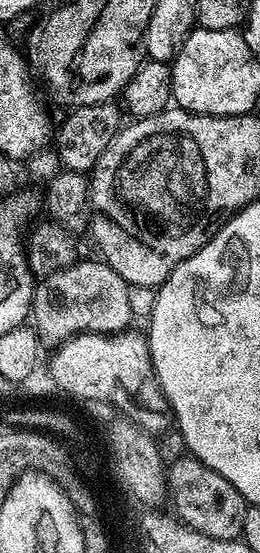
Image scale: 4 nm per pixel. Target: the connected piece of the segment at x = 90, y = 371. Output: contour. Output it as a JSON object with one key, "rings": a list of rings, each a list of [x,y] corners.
{"rings":[[[132,332],[80,333],[77,337],[69,337],[53,355],[50,373],[60,378],[65,388],[81,393],[81,402],[92,403],[96,397],[104,397],[104,393],[108,393],[108,405],[112,409],[121,408],[126,416],[139,418],[144,430],[160,435],[170,425],[168,396],[156,377],[147,336],[143,332]]]}

